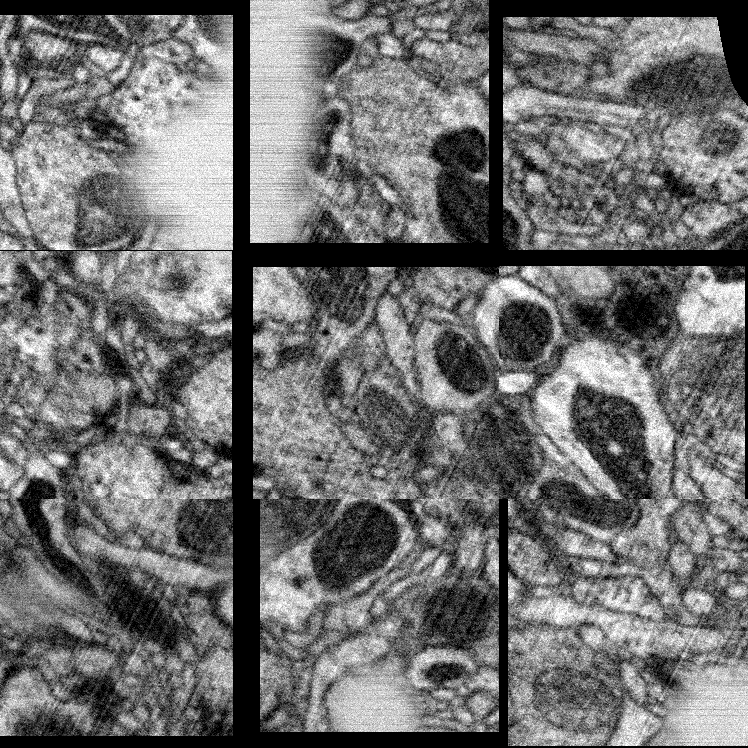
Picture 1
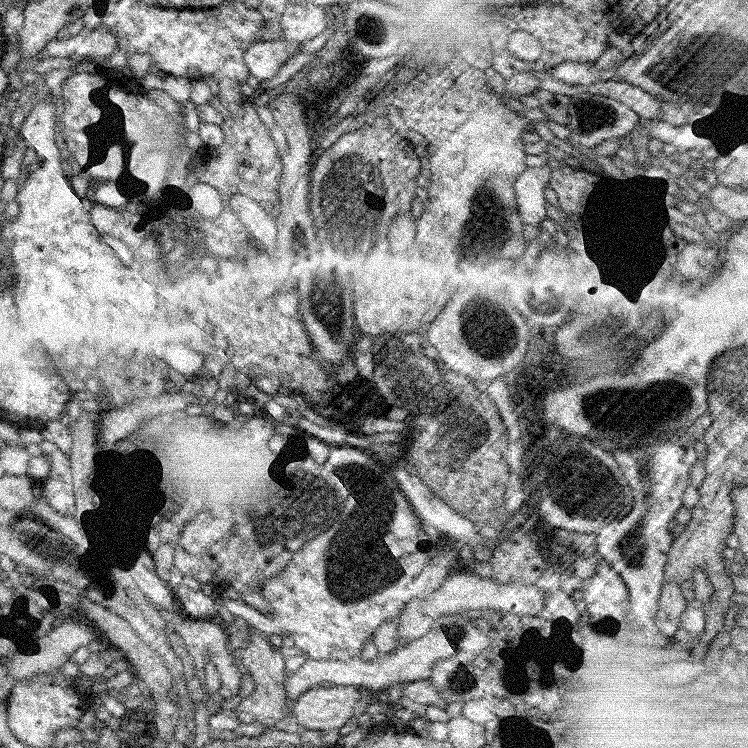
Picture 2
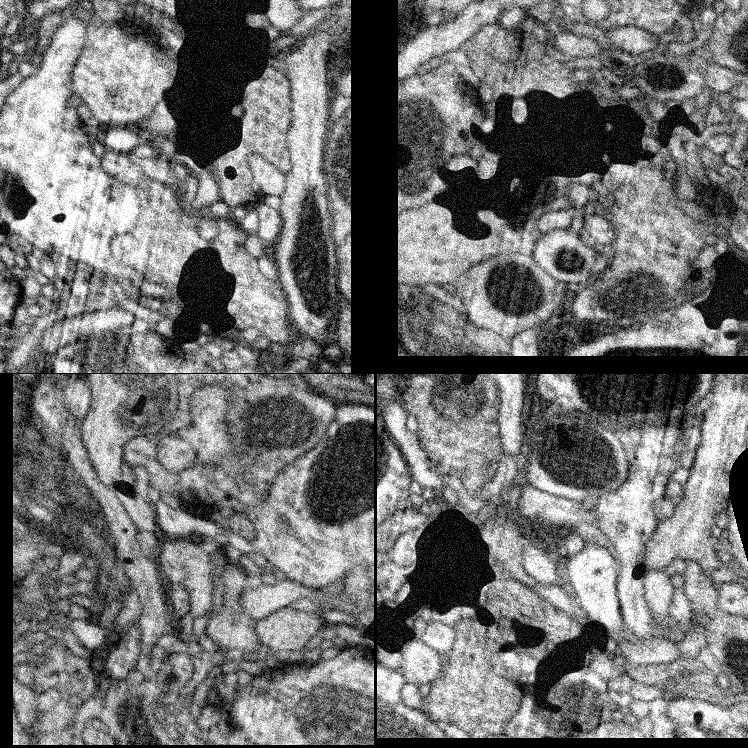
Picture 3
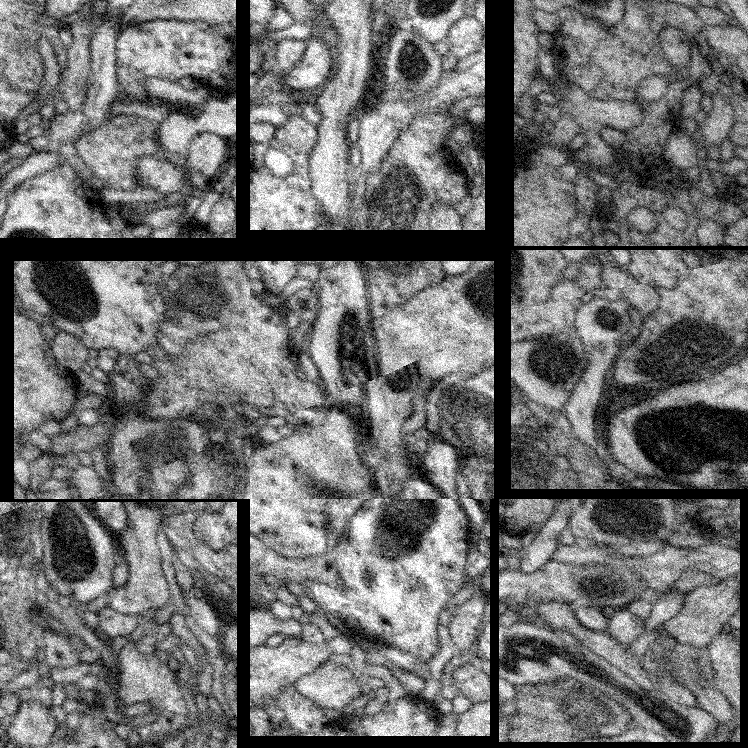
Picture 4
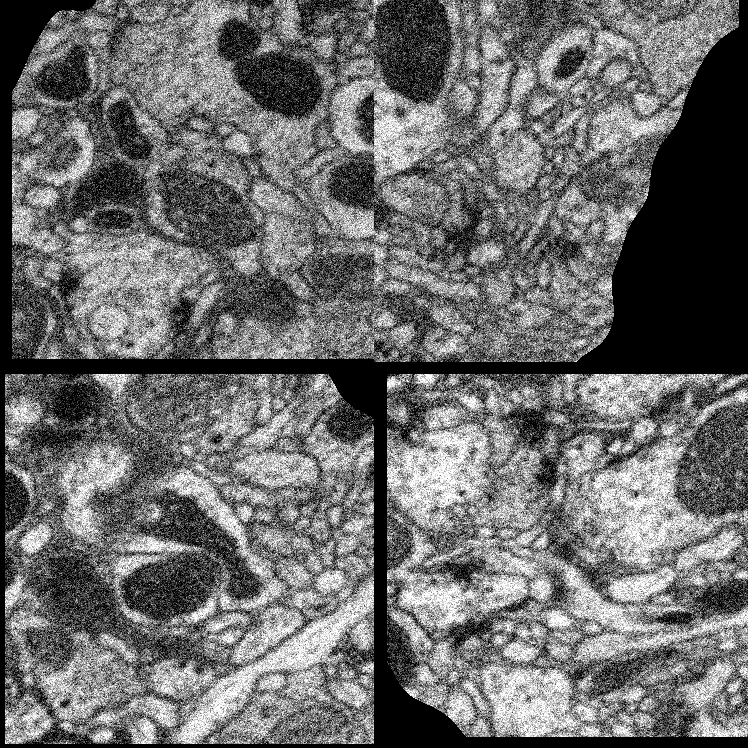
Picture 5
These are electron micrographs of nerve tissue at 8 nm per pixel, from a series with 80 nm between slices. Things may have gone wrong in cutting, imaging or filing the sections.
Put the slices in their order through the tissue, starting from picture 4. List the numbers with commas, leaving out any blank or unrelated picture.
4, 3, 2, 5, 1

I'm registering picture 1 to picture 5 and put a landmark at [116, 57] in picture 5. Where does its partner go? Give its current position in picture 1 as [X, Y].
[371, 78]

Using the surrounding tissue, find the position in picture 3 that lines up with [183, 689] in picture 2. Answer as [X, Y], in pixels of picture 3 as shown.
[149, 599]

